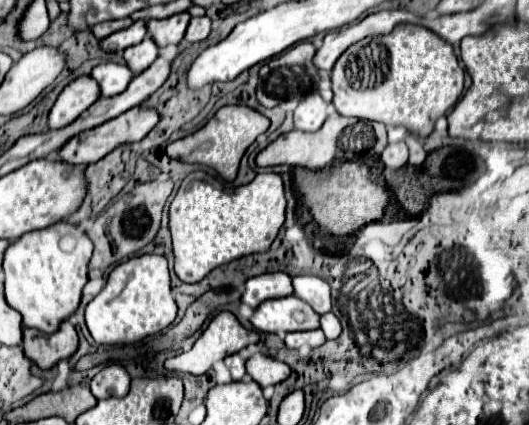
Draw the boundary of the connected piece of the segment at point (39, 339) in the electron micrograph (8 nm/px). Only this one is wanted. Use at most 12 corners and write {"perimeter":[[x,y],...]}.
{"perimeter":[[68,320],[58,332],[24,328],[26,358],[40,370],[56,366],[78,350]]}

